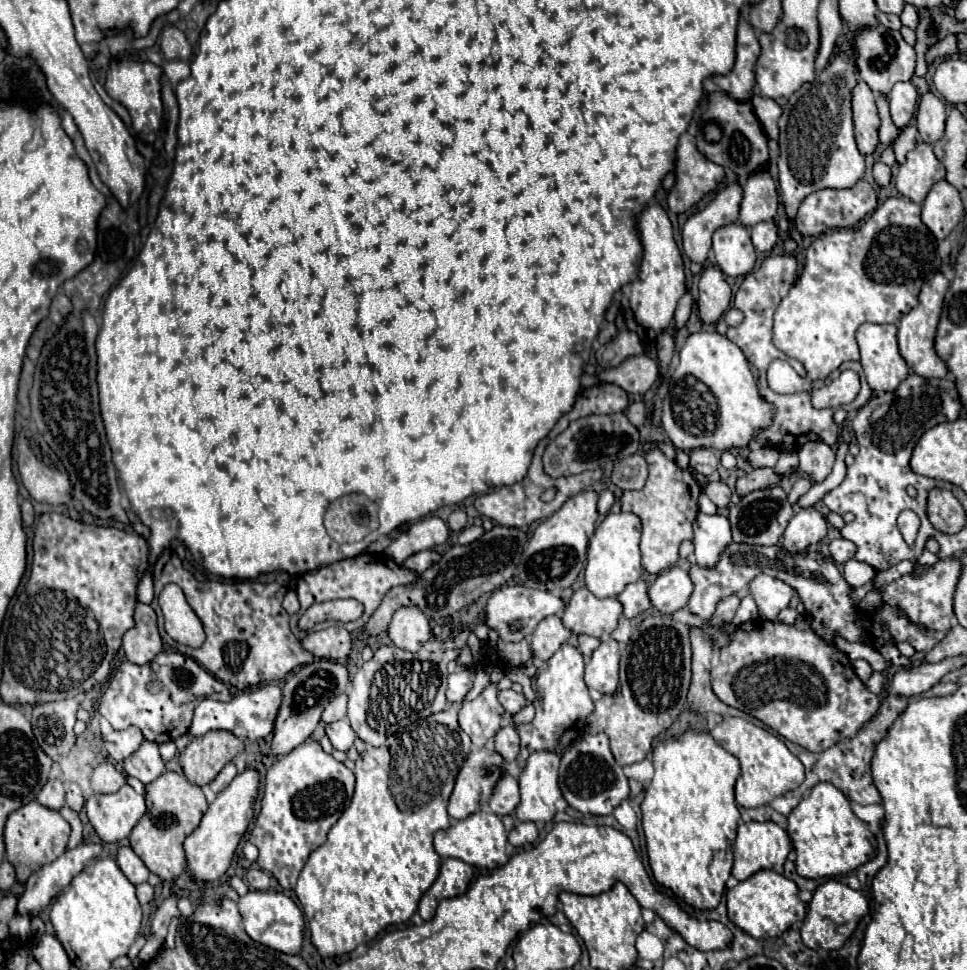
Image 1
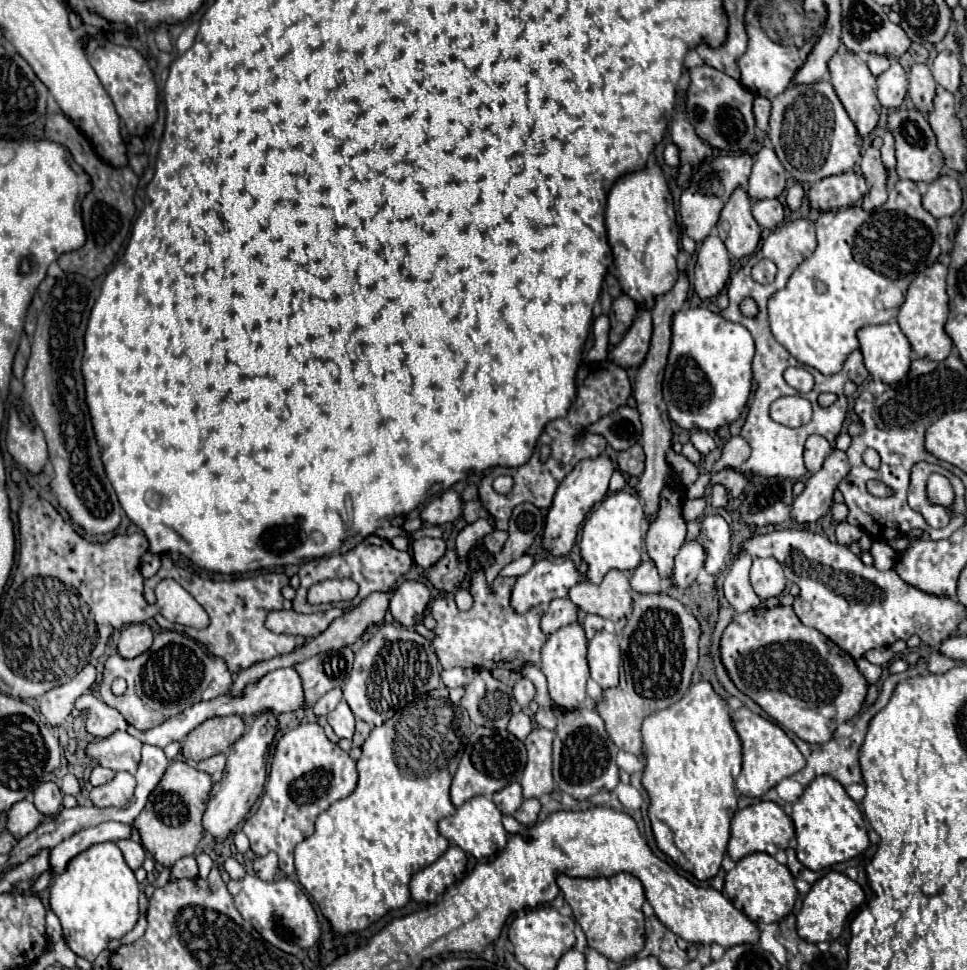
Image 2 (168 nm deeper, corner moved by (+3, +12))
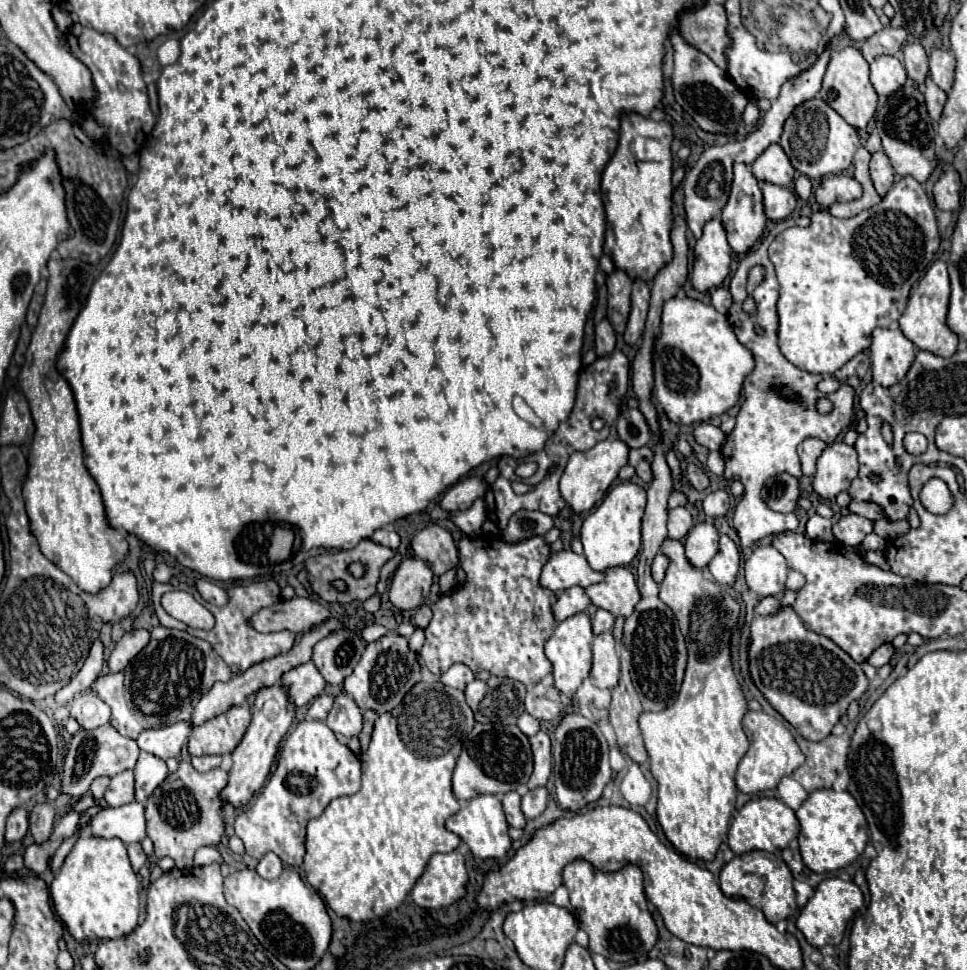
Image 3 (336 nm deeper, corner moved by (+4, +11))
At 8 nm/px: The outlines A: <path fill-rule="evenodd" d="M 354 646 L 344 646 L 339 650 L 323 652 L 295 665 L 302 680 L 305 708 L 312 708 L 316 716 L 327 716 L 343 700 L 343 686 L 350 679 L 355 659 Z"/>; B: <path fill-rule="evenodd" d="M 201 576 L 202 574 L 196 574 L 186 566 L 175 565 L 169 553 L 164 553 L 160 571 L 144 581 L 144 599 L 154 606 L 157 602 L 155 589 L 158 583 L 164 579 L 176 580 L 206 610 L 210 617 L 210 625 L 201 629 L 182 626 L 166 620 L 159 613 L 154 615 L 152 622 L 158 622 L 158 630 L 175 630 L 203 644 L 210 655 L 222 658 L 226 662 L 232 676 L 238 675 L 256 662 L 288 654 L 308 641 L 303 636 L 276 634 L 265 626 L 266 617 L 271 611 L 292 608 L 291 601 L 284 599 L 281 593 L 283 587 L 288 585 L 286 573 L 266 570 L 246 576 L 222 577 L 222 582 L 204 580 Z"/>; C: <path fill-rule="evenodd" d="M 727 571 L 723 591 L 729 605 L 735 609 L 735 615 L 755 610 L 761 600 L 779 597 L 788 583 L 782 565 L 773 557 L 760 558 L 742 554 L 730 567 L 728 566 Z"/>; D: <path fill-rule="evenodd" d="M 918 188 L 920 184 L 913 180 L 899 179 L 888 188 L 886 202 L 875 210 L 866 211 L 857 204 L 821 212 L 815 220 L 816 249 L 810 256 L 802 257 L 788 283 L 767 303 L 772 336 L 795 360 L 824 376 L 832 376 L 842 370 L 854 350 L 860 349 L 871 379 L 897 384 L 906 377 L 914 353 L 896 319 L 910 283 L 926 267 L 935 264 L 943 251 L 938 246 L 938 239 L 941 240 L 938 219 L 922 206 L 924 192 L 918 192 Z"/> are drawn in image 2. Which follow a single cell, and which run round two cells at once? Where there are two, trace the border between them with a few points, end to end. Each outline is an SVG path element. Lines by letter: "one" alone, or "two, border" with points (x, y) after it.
A: two, border (342, 689), (338, 686), (331, 687), (311, 707)
B: one
C: two, border (753, 557), (748, 571), (748, 579), (753, 591), (761, 599)
D: two, border (895, 320), (862, 327), (856, 333), (859, 348)

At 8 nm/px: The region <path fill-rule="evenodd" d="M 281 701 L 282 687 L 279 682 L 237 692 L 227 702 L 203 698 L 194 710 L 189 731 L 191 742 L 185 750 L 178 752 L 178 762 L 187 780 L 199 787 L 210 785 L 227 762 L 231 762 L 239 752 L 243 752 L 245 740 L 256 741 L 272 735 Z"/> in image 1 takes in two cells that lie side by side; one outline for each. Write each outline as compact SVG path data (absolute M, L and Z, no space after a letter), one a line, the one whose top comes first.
M279 682L267 683L246 692L233 694L227 702L203 698L194 710L190 737L203 736L207 732L226 730L242 740L256 741L272 735L274 720L282 701L282 687Z
M226 730L207 732L203 736L192 737L190 741L185 750L178 752L178 762L187 780L199 787L210 785L227 762L231 762L239 752L243 752L245 742Z

